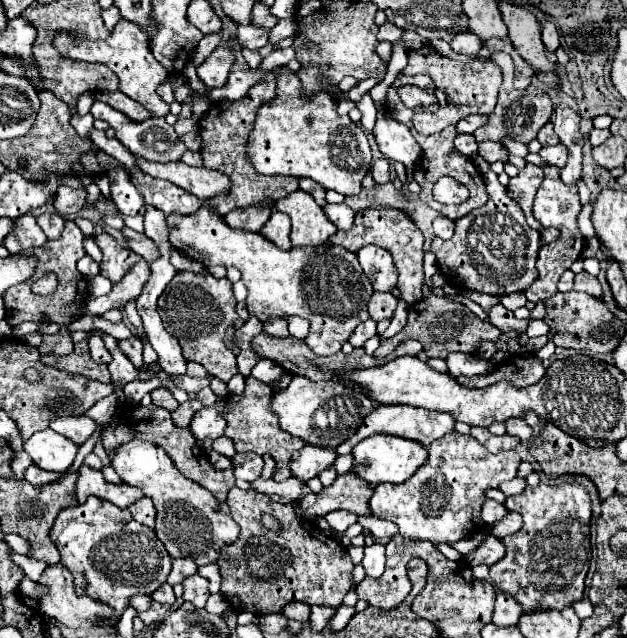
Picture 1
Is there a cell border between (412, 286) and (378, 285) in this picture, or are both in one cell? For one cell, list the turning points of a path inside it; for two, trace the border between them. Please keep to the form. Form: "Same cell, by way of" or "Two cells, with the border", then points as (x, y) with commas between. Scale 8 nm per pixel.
Two cells, with the border (357, 253), (361, 251), (361, 249), (364, 248), (364, 246), (369, 245), (376, 245), (390, 252), (395, 267), (398, 271), (397, 287)

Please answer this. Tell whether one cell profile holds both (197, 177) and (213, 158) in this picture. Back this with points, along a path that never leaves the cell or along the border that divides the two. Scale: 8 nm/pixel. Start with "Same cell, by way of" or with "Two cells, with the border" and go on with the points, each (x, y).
Two cells, with the border (201, 201), (209, 200), (218, 194), (227, 193), (231, 188), (230, 179), (225, 174), (222, 174), (219, 170), (203, 167)

